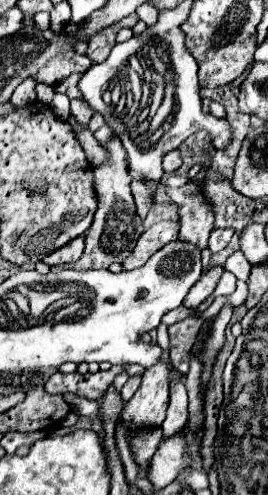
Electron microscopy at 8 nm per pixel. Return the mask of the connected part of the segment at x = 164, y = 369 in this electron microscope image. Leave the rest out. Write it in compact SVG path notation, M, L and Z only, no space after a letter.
M158 326L158 344L162 348L162 358L154 366L150 366L144 376L142 384L136 394L128 400L126 408L122 410L124 424L130 426L160 426L168 400L170 400L170 374L174 370L170 356L168 356L168 326Z

